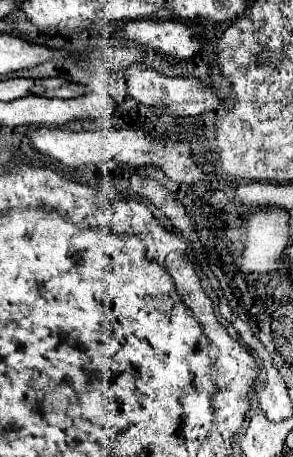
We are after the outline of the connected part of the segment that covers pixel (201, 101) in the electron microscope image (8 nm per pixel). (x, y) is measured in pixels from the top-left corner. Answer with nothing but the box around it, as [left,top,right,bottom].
[124,62,222,116]

